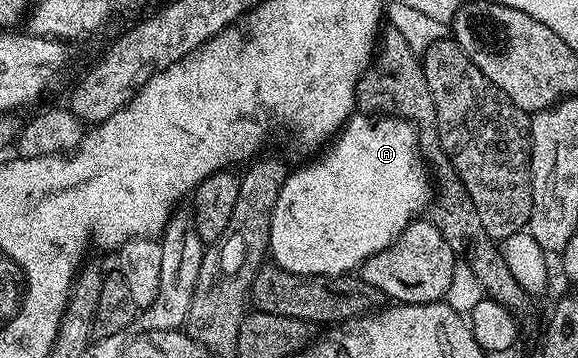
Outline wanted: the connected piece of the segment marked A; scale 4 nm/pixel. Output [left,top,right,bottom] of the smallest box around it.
[267,112,431,278]

